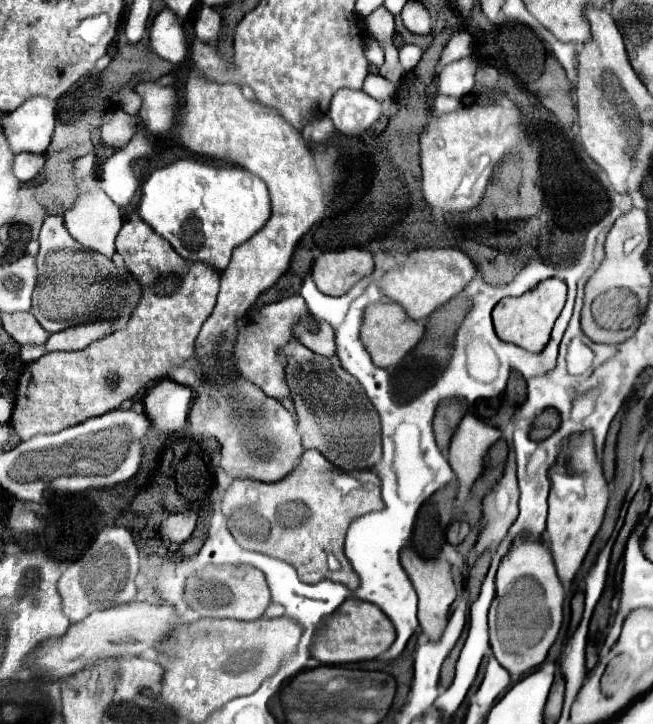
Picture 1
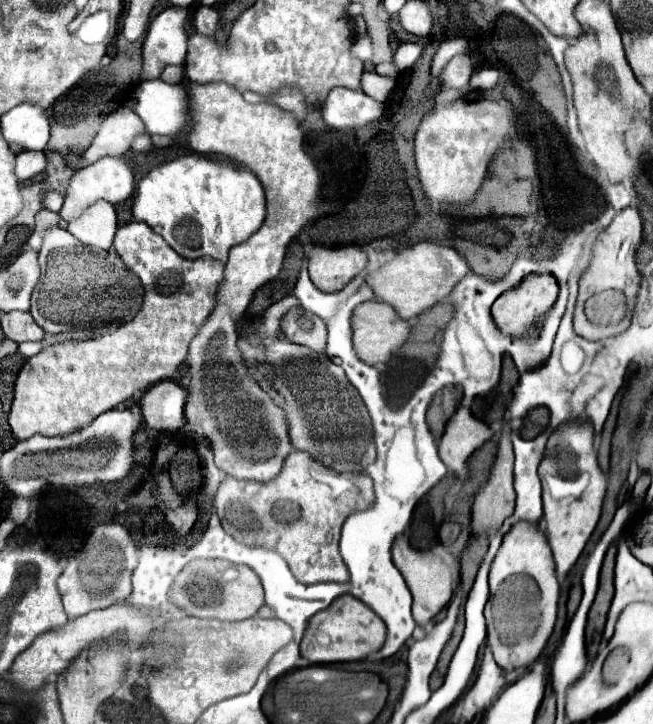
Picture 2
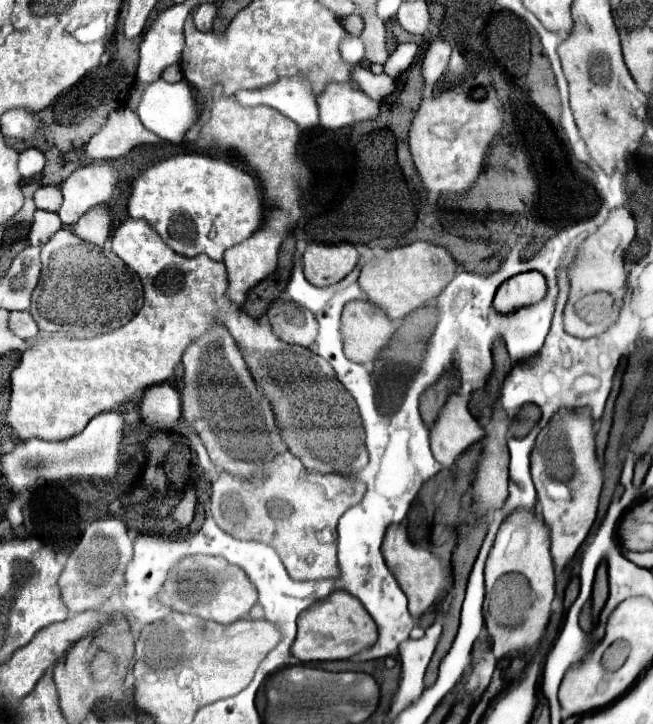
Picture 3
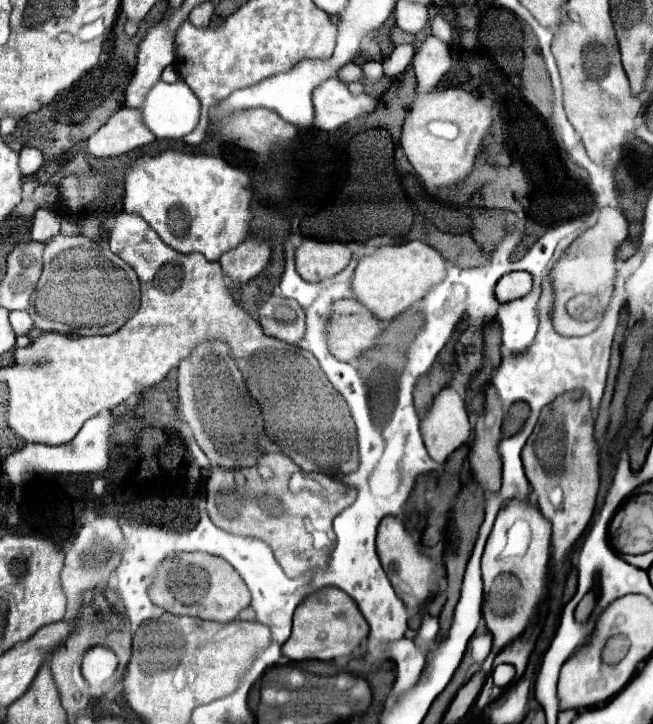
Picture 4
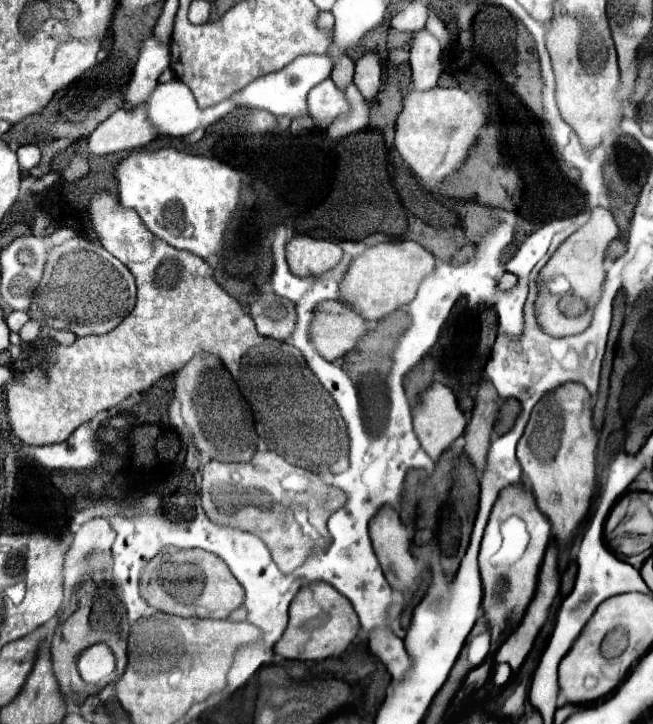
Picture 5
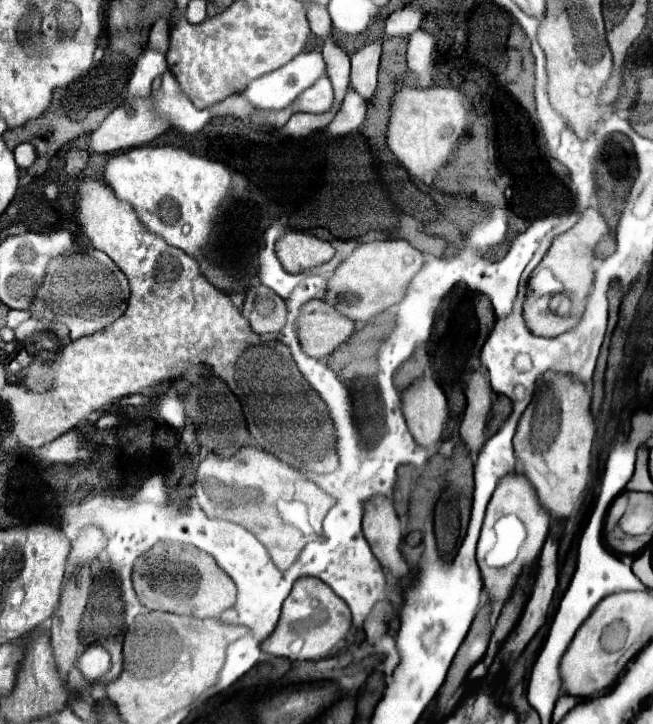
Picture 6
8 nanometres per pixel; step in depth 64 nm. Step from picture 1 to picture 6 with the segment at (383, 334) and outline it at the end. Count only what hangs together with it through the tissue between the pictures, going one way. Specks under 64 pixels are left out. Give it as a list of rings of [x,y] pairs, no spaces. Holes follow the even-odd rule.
[[[310,300],[300,308],[298,318],[298,342],[300,348],[318,360],[324,360],[356,330],[356,324],[340,316],[330,304],[322,300]]]

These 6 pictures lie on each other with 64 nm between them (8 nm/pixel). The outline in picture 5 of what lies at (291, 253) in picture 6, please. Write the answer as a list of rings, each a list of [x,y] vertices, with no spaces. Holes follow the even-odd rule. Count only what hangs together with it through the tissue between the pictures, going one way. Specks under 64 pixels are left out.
[[[298,234],[286,244],[286,262],[290,266],[290,272],[296,276],[322,274],[336,266],[340,256],[342,248],[330,240]]]

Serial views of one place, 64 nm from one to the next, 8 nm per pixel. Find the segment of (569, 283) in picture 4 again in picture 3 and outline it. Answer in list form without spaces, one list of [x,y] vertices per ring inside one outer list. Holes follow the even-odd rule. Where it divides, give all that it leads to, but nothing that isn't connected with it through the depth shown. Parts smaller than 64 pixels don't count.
[[[616,208],[610,212],[608,220],[594,232],[590,234],[580,248],[576,250],[574,262],[568,266],[568,280],[570,280],[570,294],[568,302],[564,308],[564,330],[576,338],[588,338],[588,324],[580,320],[574,314],[572,304],[582,298],[588,292],[608,292],[612,296],[622,296],[624,292],[624,280],[626,280],[626,270],[624,270],[624,250],[628,244],[634,240],[636,234],[636,222],[630,214],[628,208]]]

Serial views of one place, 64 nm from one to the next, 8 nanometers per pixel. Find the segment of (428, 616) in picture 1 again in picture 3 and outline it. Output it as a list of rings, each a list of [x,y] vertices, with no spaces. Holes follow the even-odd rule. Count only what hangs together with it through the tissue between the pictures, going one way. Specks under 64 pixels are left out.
[[[392,524],[386,530],[384,542],[382,542],[382,554],[384,554],[388,570],[394,574],[396,582],[400,584],[402,592],[408,598],[408,610],[410,610],[410,614],[414,616],[414,620],[418,620],[418,616],[422,612],[426,612],[428,608],[432,608],[442,598],[444,590],[448,588],[448,580],[444,576],[440,560],[432,552],[428,552],[428,550],[420,548],[418,544],[414,544],[408,538],[406,528],[402,524]]]

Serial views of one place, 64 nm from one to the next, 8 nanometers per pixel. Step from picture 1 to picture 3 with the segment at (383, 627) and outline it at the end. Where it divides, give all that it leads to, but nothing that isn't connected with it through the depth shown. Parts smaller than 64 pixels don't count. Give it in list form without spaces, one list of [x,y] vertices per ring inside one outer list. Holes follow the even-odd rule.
[[[336,590],[324,600],[318,600],[308,610],[304,610],[298,616],[298,634],[292,642],[292,656],[300,662],[312,662],[312,660],[344,660],[354,654],[358,654],[364,648],[370,648],[376,642],[376,624],[372,624],[372,618],[368,612],[364,612],[364,606],[360,600],[352,598],[344,590]]]

